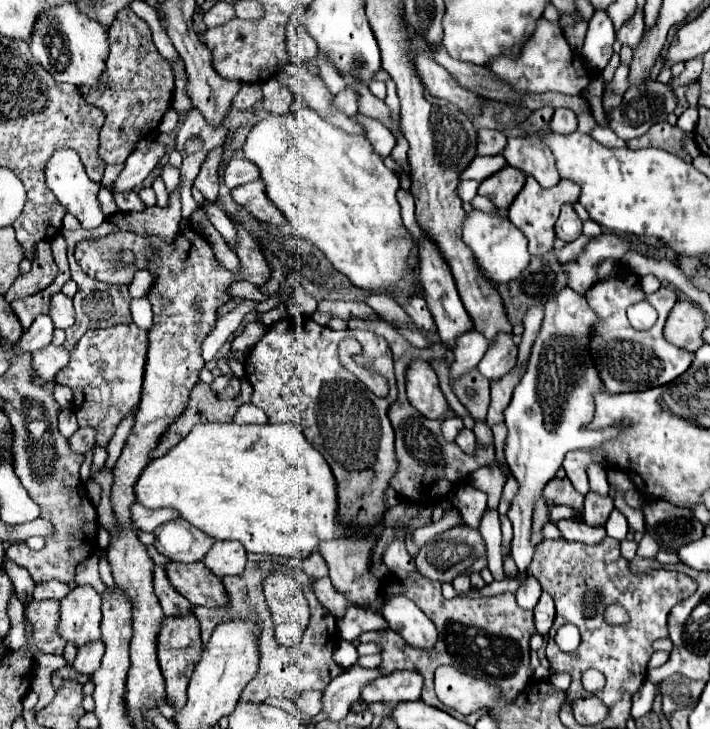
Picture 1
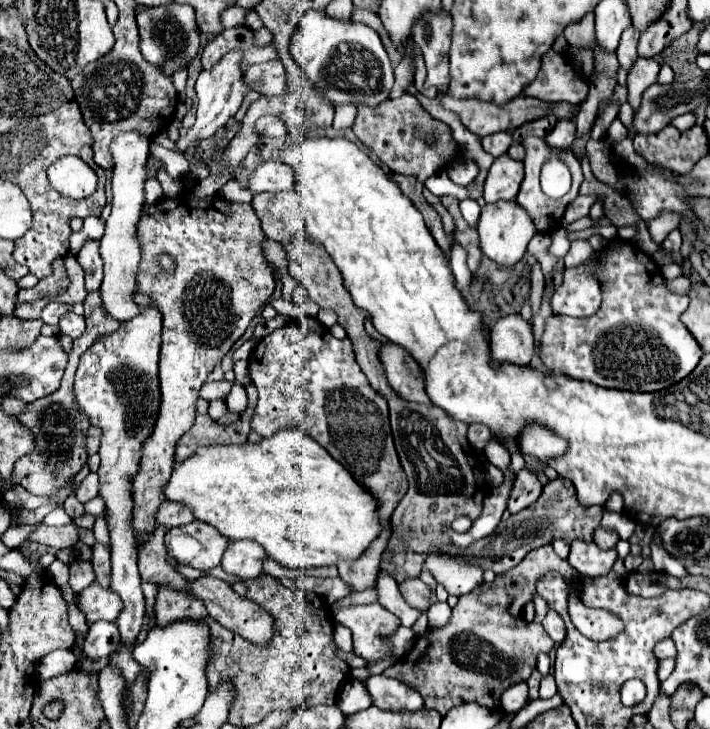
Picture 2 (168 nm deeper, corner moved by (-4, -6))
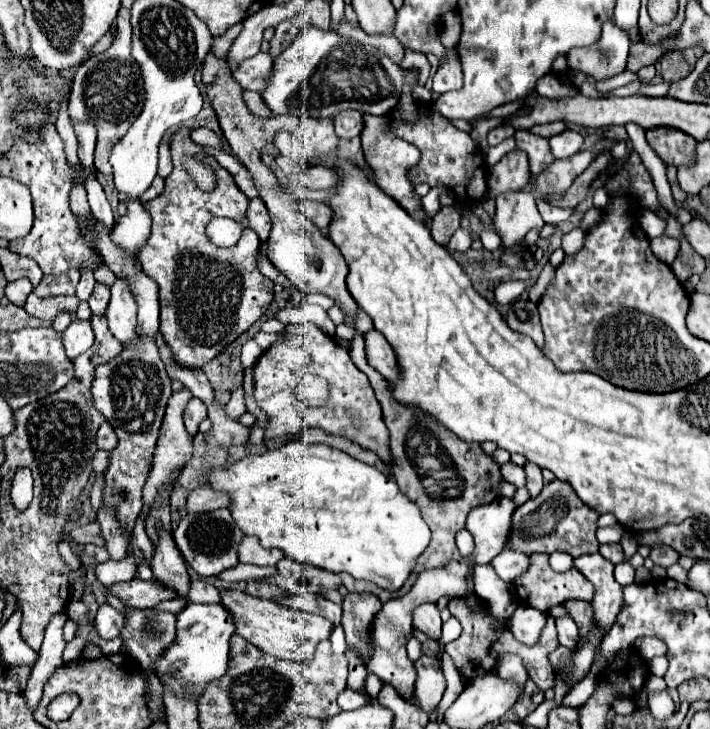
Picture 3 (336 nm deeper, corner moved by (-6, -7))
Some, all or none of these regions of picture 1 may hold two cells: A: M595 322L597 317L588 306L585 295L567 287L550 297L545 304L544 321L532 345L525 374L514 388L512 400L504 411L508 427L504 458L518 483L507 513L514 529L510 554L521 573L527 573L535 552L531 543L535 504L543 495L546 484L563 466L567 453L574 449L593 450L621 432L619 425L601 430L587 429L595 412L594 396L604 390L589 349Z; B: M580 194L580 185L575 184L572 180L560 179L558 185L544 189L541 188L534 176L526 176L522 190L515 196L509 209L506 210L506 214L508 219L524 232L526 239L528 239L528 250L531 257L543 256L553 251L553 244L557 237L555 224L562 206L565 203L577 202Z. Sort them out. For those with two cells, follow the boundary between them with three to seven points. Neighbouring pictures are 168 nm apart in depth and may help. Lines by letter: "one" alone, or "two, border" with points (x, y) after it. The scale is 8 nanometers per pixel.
A: one
B: one

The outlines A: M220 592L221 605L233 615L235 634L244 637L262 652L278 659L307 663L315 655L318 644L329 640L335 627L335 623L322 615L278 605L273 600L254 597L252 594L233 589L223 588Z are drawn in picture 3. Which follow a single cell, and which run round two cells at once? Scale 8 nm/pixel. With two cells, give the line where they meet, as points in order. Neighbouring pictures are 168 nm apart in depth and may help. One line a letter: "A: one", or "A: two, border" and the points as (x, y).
A: one

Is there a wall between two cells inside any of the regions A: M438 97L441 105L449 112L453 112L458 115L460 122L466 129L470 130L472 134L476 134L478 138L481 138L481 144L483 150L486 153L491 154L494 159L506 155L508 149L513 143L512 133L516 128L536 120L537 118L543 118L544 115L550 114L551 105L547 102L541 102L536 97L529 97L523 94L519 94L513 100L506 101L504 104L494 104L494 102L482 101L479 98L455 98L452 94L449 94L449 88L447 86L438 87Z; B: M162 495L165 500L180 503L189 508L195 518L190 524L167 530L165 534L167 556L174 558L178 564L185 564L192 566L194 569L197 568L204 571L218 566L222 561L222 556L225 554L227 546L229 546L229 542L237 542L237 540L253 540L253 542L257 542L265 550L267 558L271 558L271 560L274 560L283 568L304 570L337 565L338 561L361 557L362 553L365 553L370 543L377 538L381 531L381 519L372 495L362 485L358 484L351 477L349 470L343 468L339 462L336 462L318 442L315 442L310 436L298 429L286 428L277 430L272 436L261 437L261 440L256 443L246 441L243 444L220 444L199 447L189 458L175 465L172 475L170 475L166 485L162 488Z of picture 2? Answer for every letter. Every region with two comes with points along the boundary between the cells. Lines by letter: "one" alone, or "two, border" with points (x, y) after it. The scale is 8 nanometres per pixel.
A: two, border (510, 131), (495, 131), (481, 139)
B: two, border (194, 519), (209, 523), (229, 541)

